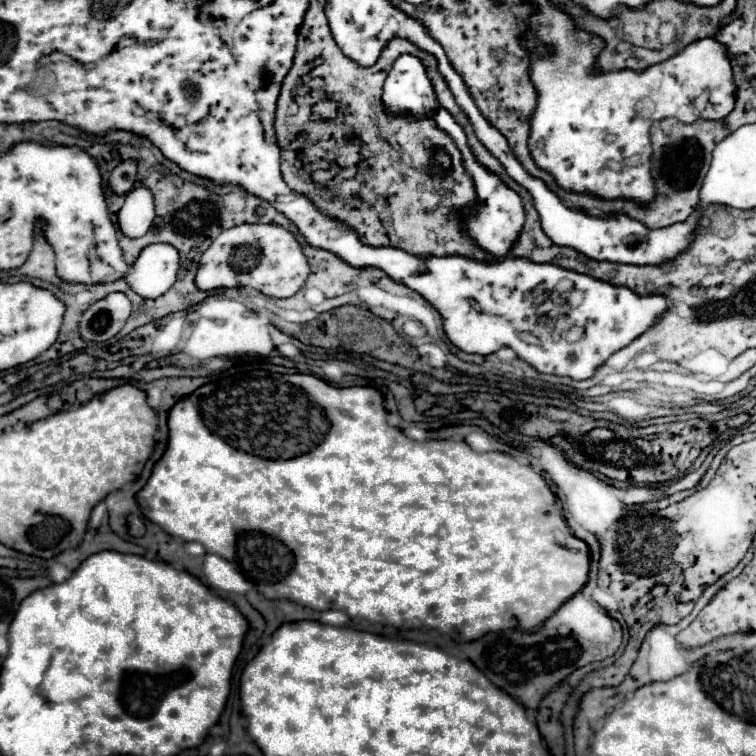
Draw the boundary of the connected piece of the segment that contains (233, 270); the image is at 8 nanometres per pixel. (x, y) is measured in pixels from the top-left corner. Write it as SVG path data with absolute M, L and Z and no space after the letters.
M244 223L222 231L204 251L196 273L198 289L210 291L220 287L252 287L268 297L292 297L300 291L310 275L308 261L298 239L276 223Z

